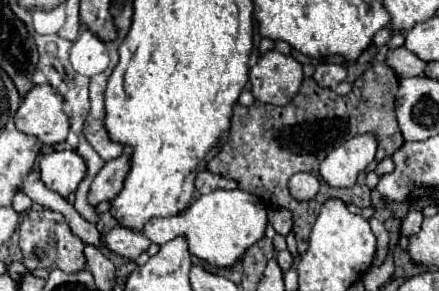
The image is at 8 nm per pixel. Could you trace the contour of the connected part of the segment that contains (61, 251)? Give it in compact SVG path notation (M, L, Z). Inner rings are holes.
M43 209L39 213L27 212L19 225L19 248L23 251L23 265L29 271L47 267L47 269L61 269L65 273L77 273L85 269L85 255L83 255L83 241L75 237L65 223L63 215L51 209Z

